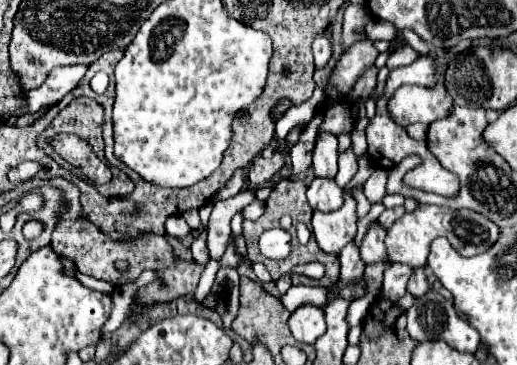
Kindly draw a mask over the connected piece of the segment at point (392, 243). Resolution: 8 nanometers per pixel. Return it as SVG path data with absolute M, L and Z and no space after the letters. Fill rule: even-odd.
M420 205L416 211L402 215L386 235L386 249L388 259L392 263L404 263L408 267L422 267L426 265L426 257L430 251L430 243L436 237L446 237L450 245L464 257L472 257L478 253L484 253L490 245L496 243L500 229L484 215L478 215L476 211L452 211L438 205Z

